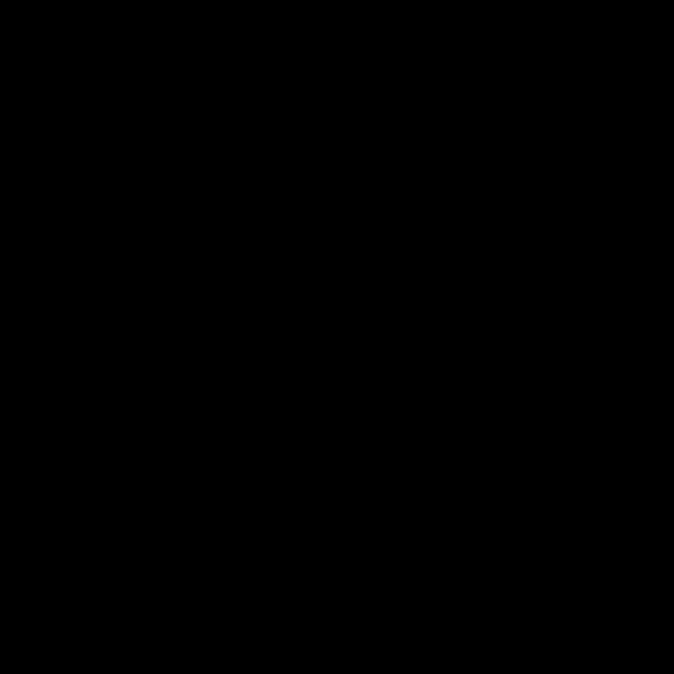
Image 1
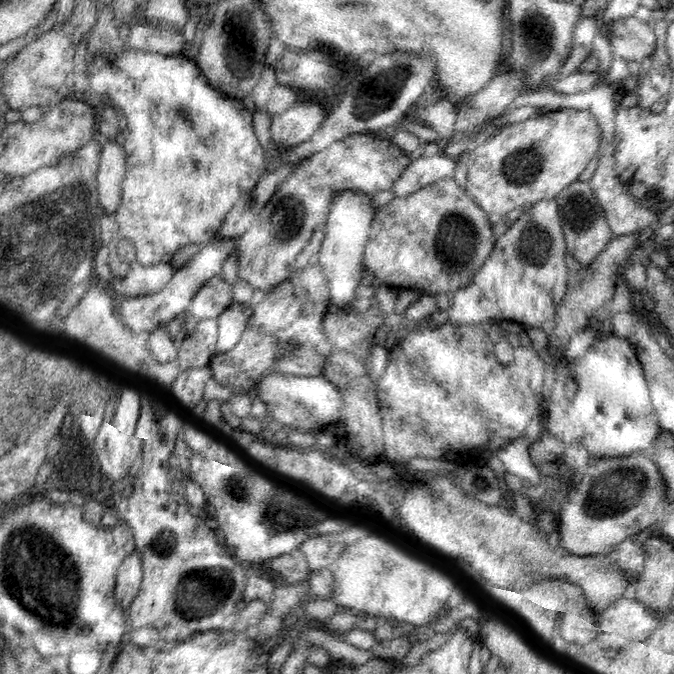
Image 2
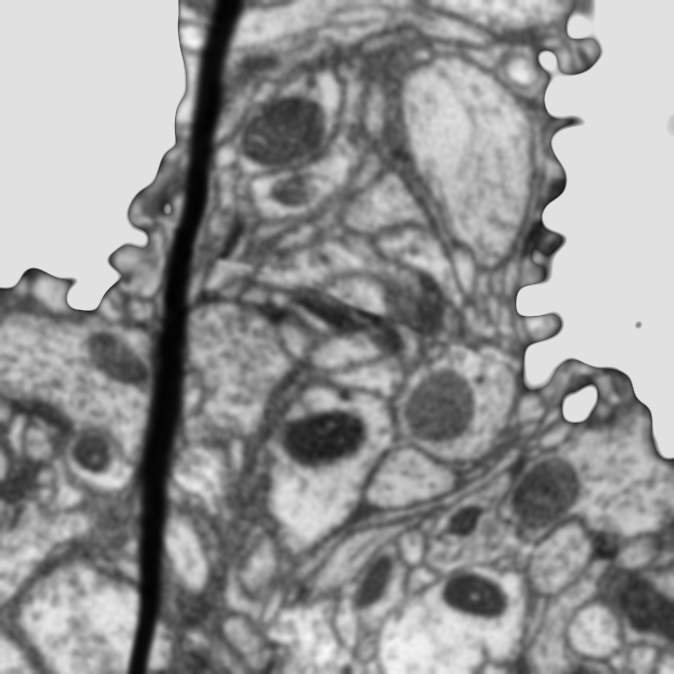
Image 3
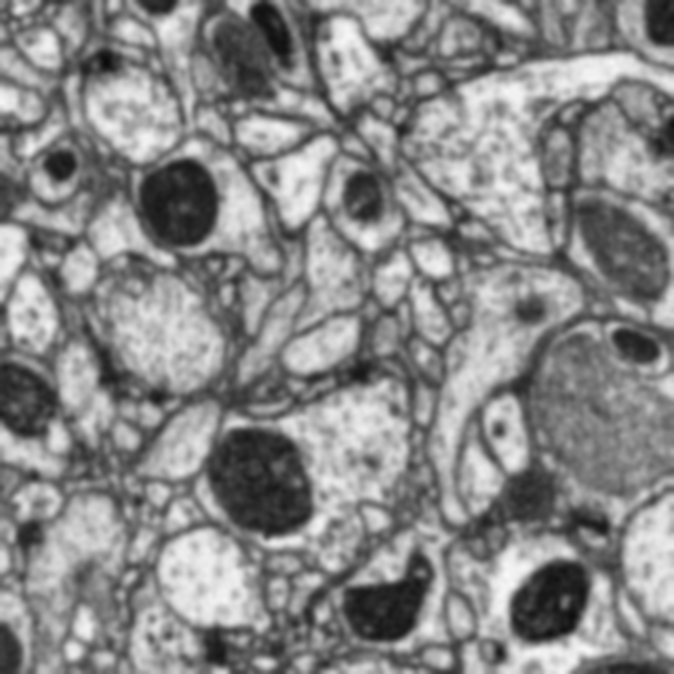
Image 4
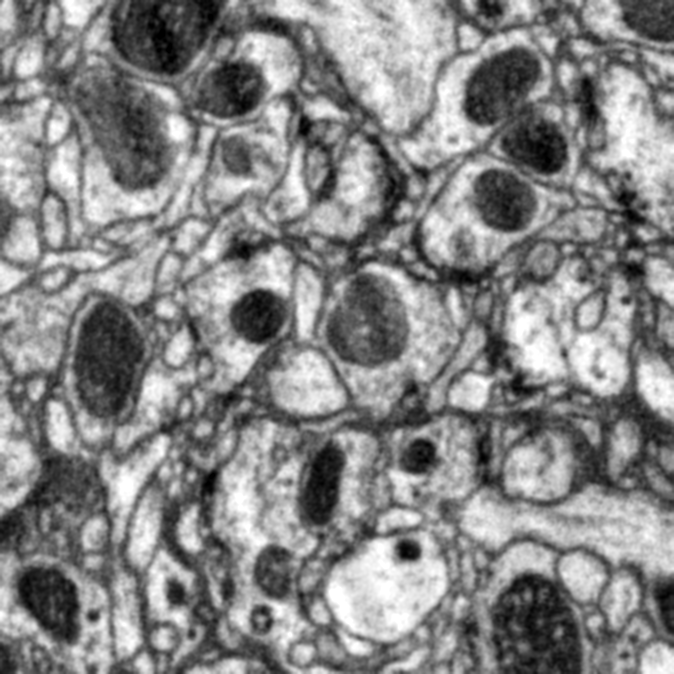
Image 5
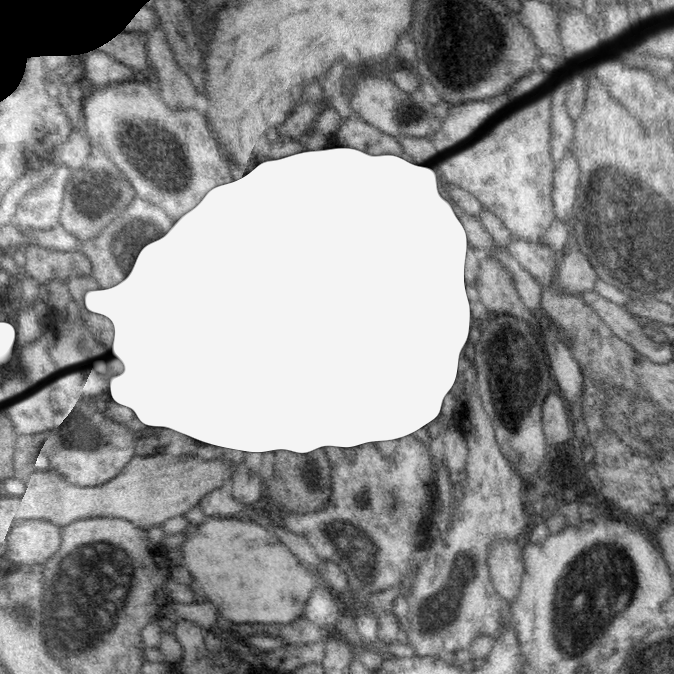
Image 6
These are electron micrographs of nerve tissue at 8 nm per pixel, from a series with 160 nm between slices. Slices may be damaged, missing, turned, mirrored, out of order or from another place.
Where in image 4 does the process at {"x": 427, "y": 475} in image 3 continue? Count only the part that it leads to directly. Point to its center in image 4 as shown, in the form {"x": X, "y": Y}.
{"x": 310, "y": 355}

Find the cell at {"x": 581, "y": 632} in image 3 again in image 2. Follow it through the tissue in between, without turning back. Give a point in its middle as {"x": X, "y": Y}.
{"x": 625, "y": 623}

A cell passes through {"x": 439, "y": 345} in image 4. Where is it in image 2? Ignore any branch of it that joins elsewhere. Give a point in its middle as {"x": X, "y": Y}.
{"x": 198, "y": 351}

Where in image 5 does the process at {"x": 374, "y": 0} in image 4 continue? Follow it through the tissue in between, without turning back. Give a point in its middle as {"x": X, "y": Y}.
{"x": 383, "y": 23}

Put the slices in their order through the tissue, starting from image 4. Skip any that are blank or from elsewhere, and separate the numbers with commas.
4, 2, 6, 5, 3

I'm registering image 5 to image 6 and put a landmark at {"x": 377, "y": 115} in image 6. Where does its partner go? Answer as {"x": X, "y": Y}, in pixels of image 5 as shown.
{"x": 260, "y": 97}

